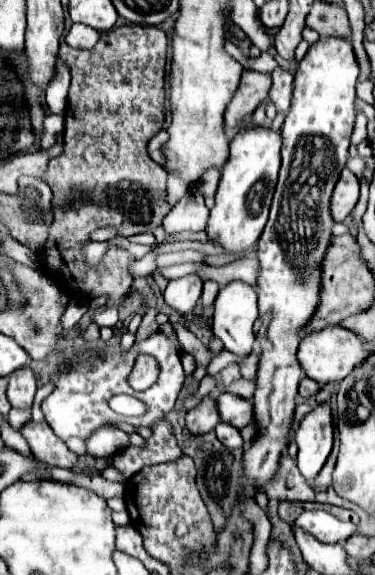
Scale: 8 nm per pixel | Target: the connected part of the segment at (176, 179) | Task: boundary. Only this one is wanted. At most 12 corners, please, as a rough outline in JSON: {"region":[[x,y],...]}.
{"region":[[169,173],[166,201],[172,209],[184,196],[187,185],[176,173]]}

